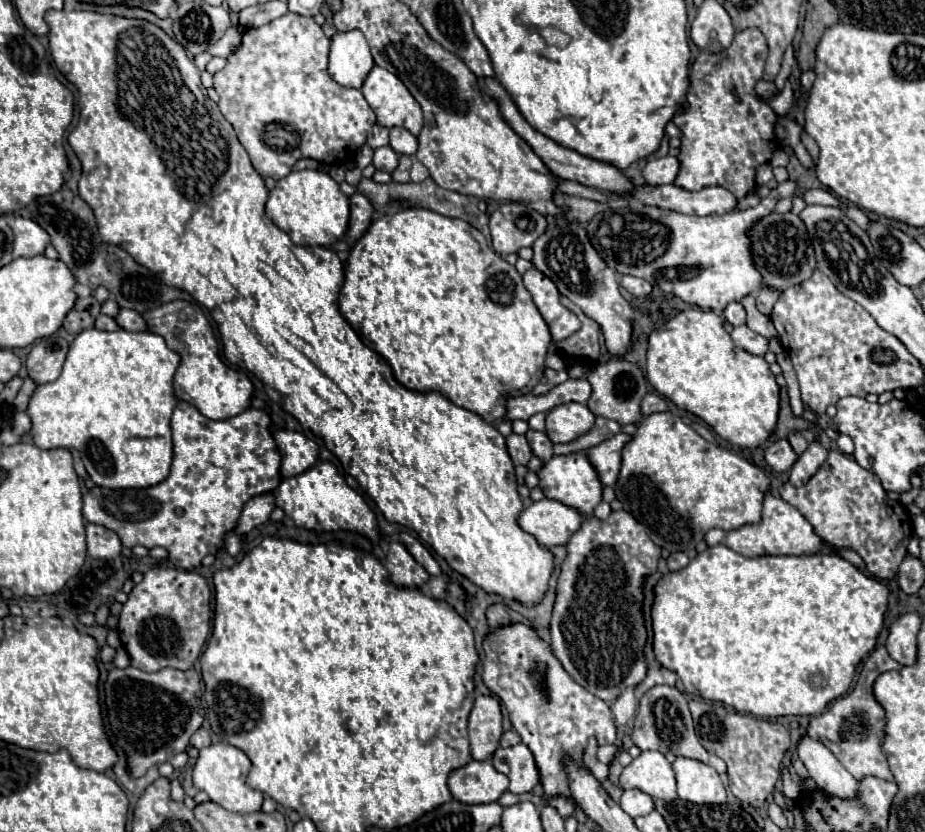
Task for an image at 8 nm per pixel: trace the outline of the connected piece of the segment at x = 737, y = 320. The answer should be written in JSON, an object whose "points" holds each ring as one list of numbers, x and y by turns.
{"points":[[729,303,727,309,723,311,723,315,725,315,725,319,727,319,733,327,745,325,745,309,741,307,741,303]]}

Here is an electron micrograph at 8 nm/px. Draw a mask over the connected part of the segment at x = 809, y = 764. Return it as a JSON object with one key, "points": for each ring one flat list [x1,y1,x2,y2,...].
{"points":[[805,735,797,745,797,755,819,789,829,791,837,797,853,797,857,793,857,779,821,741]]}

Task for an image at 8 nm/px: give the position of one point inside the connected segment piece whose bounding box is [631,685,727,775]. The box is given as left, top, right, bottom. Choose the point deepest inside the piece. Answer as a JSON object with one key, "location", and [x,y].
{"location":[663,723]}

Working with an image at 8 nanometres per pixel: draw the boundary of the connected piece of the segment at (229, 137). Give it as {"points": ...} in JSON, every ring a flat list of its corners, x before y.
{"points":[[47,11,45,21,49,25,49,51,55,61,55,67,79,91,81,119,77,127,69,133,67,141,81,161,83,177,79,181,79,195,85,203,91,205,101,239,105,239,105,243,121,245,125,251,129,251,129,255,133,255,133,259,137,259,137,263,159,275,163,283,191,293,193,299,205,305,219,325,219,333,223,337,223,353,227,361,251,371,263,383,263,389,271,401,275,401,279,407,291,413,303,427,311,429,313,435,321,437,325,441,325,447,337,455,345,471,351,477,355,477,361,489,377,503,379,511,387,517,387,521,395,521,417,531,421,541,431,545,433,551,451,565,451,569,471,579,483,591,497,593,507,599,517,599,525,605,539,603,547,591,547,581,553,571,553,555,549,549,543,549,533,535,525,533,517,525,517,517,523,511,523,503,517,493,515,471,503,435,479,415,457,407,437,391,417,393,405,389,393,377,389,363,357,337,357,333,351,329,351,325,339,311,339,289,343,283,343,265,339,257,325,247,293,245,289,235,265,217,265,201,269,191,263,183,263,177,253,169,247,151,239,143,233,127,221,115,217,103,213,103,205,95,199,79,199,69,185,55,185,49,177,41,173,41,163,29,149,21,123,19,91,11]]}

